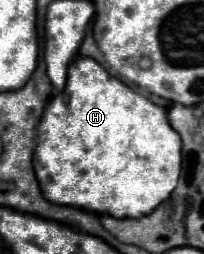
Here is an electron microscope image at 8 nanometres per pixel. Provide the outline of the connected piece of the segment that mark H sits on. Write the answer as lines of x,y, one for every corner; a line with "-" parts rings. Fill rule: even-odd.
76,58
68,68
64,94
54,96
40,120
34,150
34,170
44,198
112,218
142,218
170,198
178,184
182,164
182,138
170,126
166,110
110,76
96,60

